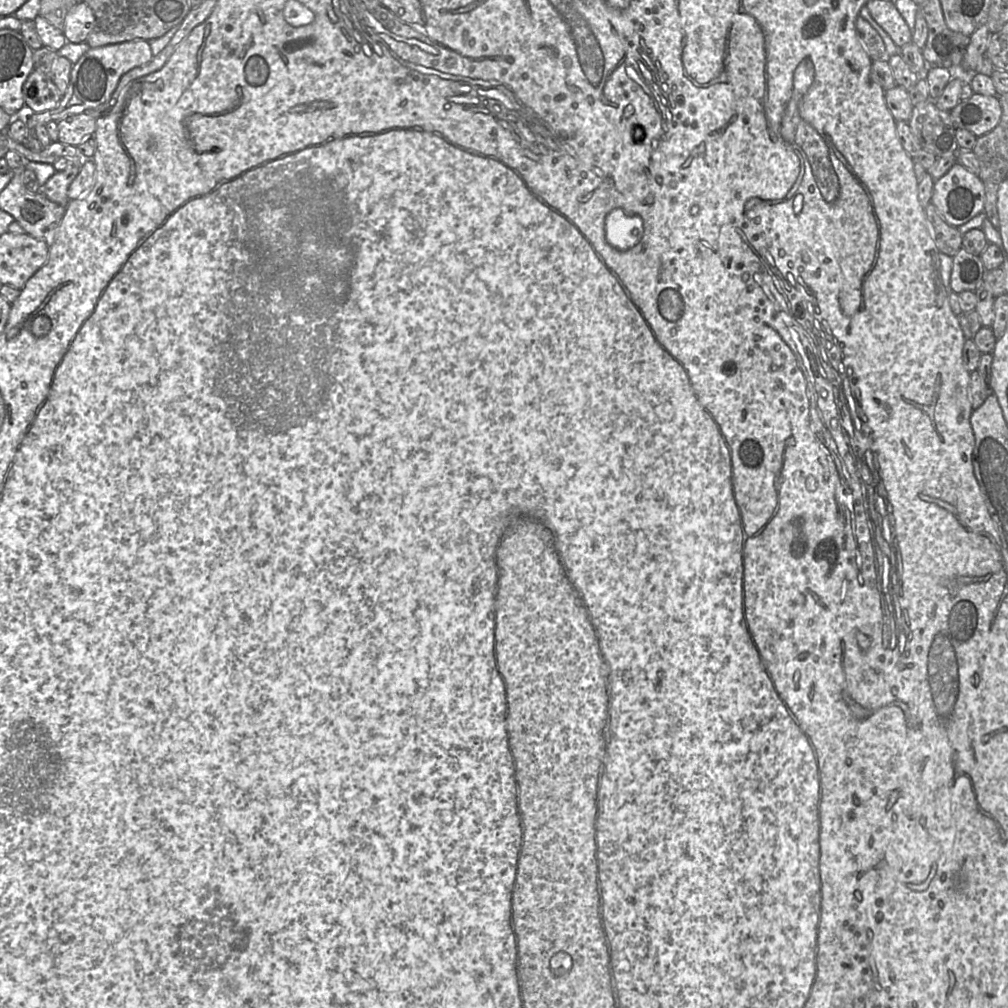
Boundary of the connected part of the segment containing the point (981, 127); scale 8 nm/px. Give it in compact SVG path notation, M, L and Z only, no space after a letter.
M978 93L963 99L950 111L956 128L965 129L977 137L993 130L1001 115L1002 107L997 95L986 96Z

